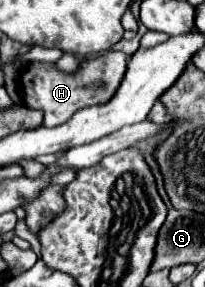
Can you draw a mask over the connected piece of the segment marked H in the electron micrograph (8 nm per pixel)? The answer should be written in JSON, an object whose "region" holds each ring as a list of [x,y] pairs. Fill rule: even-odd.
{"region":[[[105,51],[93,59],[81,61],[79,69],[73,73],[59,71],[55,63],[31,63],[29,69],[21,71],[21,103],[29,109],[43,111],[43,125],[55,127],[65,123],[75,111],[89,105],[103,105],[115,95],[123,75],[127,71],[127,55],[121,51]],[[41,67],[41,69],[39,69]],[[41,71],[41,73],[39,73]]]}

